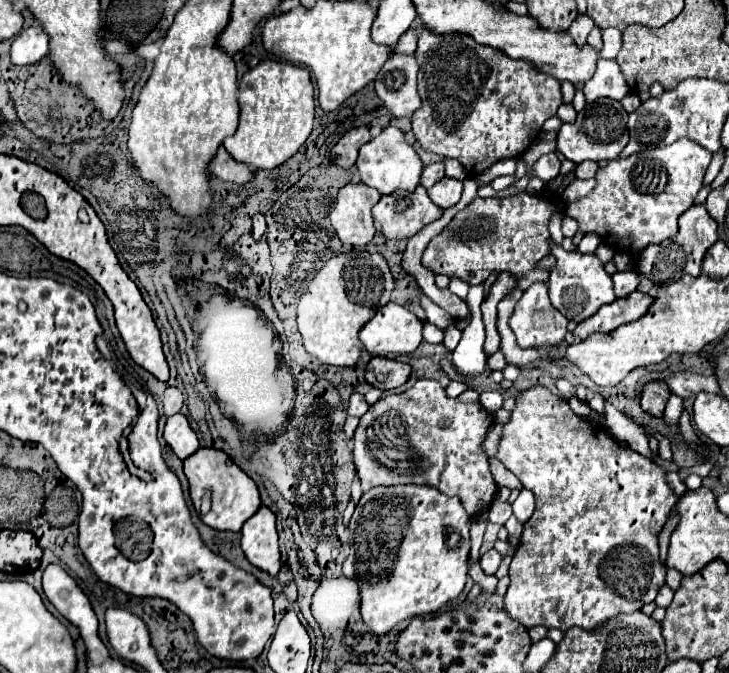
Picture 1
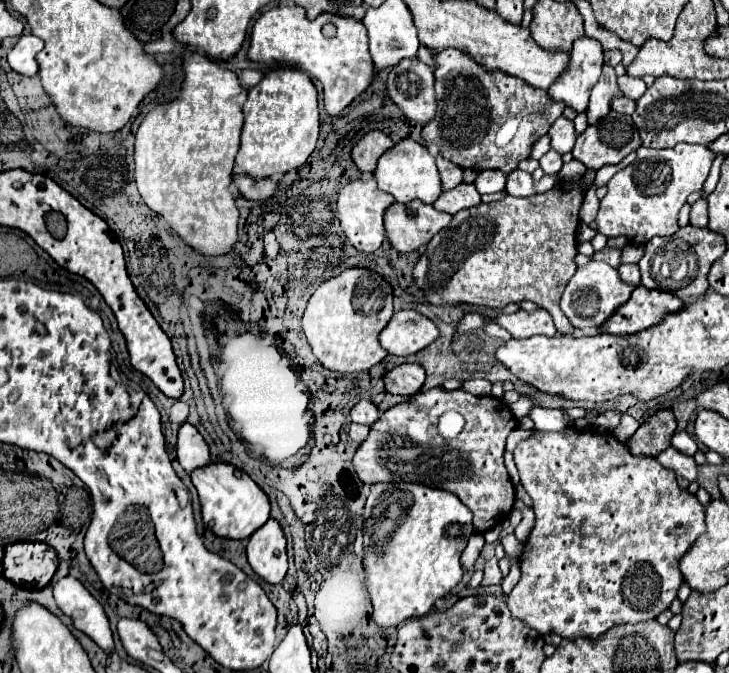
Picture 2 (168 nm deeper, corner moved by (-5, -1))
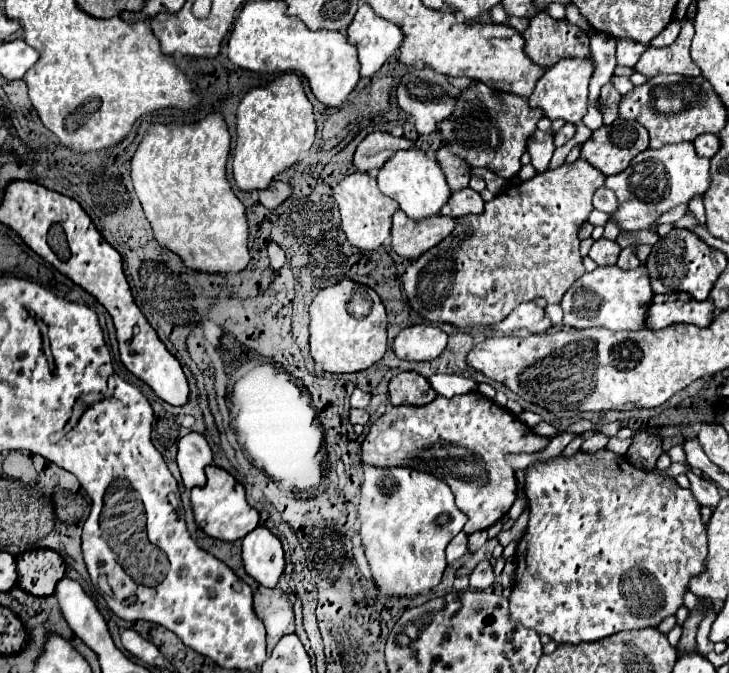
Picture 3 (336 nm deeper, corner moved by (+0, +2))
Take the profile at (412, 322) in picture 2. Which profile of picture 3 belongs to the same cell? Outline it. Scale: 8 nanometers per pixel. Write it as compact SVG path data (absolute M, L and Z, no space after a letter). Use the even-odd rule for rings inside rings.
M415 324L403 328L395 340L393 350L403 360L433 360L437 358L447 344L447 334L433 324Z

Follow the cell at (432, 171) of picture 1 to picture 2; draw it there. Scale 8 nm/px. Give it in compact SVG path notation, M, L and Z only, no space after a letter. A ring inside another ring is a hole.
M438 155L436 157L436 165L438 165L440 177L442 177L444 189L454 189L456 185L460 185L464 181L464 171L456 163L450 163L448 159L444 159L442 155Z

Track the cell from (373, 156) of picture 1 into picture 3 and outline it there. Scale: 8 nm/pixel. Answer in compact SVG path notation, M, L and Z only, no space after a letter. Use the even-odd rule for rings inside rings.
M421 150L395 152L395 156L391 156L391 160L387 160L387 164L383 164L383 168L379 170L377 184L379 184L379 190L385 196L397 200L401 210L413 220L421 220L421 218L439 214L441 206L451 196L451 190L445 182L445 176L443 176L437 160L427 158Z

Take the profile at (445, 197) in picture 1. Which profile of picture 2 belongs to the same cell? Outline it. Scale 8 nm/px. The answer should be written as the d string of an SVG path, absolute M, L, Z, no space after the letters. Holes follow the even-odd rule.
M462 183L460 187L454 187L452 191L444 191L440 199L434 203L434 209L456 215L462 209L480 205L480 195L472 183Z

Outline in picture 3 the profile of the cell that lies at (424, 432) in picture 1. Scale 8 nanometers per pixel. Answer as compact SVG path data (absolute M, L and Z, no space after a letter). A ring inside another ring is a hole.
M479 392L453 398L437 396L425 406L393 406L371 424L361 444L361 462L379 468L411 468L433 474L447 482L455 494L455 504L469 520L463 532L487 530L517 500L517 480L505 462L509 452L537 452L549 442L533 434L517 416Z

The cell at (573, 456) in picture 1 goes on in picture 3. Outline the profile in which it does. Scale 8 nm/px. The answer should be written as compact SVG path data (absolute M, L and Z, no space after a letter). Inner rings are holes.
M603 448L593 454L579 450L573 456L555 456L547 462L535 462L527 466L525 470L525 494L529 500L529 526L523 534L523 538L517 544L515 552L515 580L513 580L513 590L509 596L509 612L511 620L517 620L525 624L527 628L535 630L537 634L547 634L551 640L557 644L567 642L567 644L579 644L579 642L595 642L599 638L611 636L621 630L633 630L633 628L647 628L647 626L657 626L663 618L671 616L677 612L677 608L683 604L683 594L687 592L687 584L691 576L697 576L705 570L705 556L707 556L707 530L705 522L701 520L701 506L695 500L691 490L681 488L675 478L661 476L655 470L643 472L641 468L635 468L627 458Z

